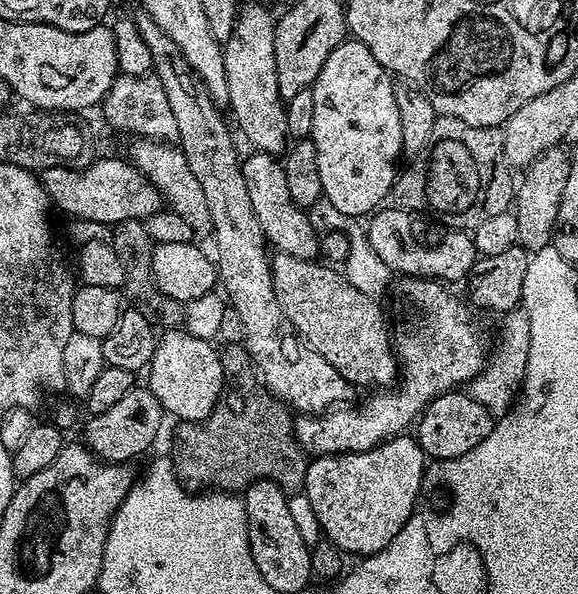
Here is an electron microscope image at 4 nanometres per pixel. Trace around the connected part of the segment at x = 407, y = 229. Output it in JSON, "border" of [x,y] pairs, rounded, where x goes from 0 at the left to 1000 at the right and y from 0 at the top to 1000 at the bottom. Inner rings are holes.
{"border":[[[661,347],[637,365],[635,382],[642,418],[663,438],[680,461],[701,468],[727,468],[735,475],[803,473],[818,456],[829,429],[817,396],[804,387],[777,387],[758,411],[734,411],[715,392],[716,365],[699,350]]]}

